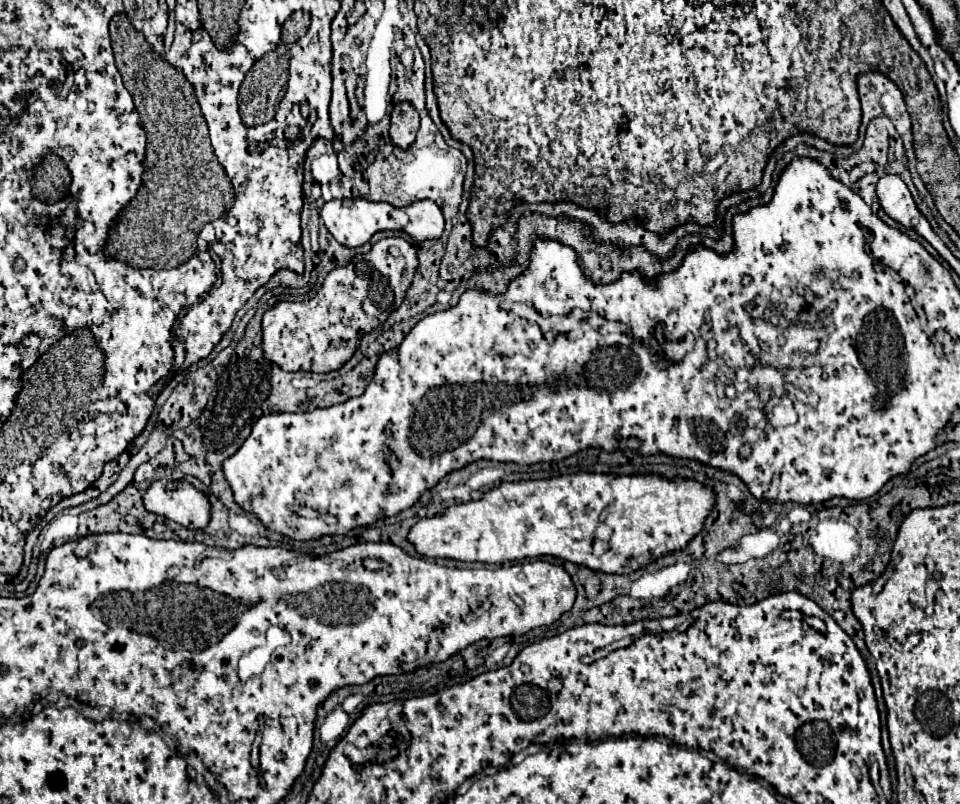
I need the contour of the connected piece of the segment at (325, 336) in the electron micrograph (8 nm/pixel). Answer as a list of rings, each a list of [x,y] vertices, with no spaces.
[[[384,238],[372,246],[368,254],[356,256],[348,266],[334,268],[322,282],[318,294],[308,302],[280,302],[278,306],[264,312],[262,318],[262,344],[264,356],[278,364],[282,370],[296,372],[332,372],[340,370],[356,352],[364,334],[376,330],[384,320],[402,304],[406,290],[412,284],[414,272],[418,268],[416,248],[404,238]]]

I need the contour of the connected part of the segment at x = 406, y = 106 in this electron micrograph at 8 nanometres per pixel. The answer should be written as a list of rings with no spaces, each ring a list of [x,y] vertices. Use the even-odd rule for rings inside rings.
[[[400,102],[392,110],[390,122],[390,140],[398,148],[408,148],[416,140],[416,132],[420,126],[420,118],[416,108],[410,102]]]

